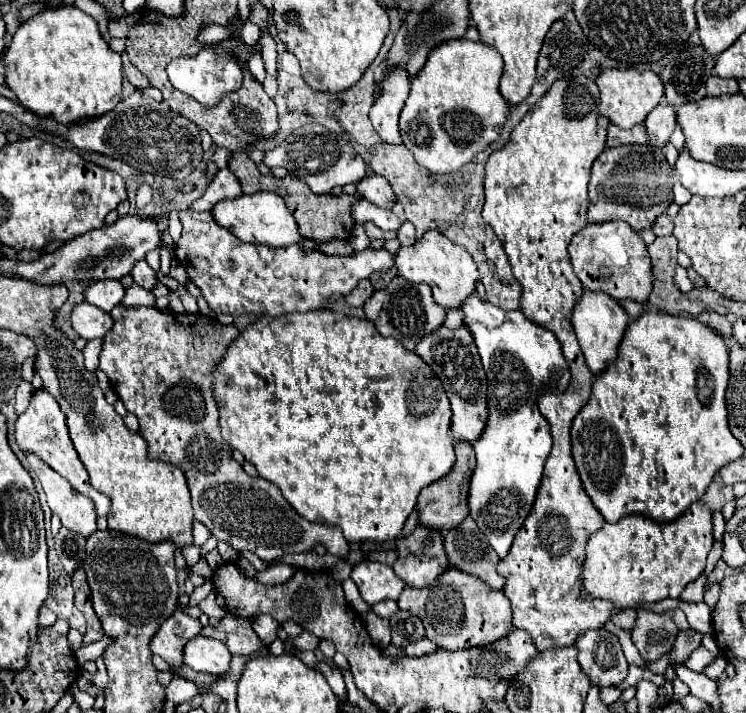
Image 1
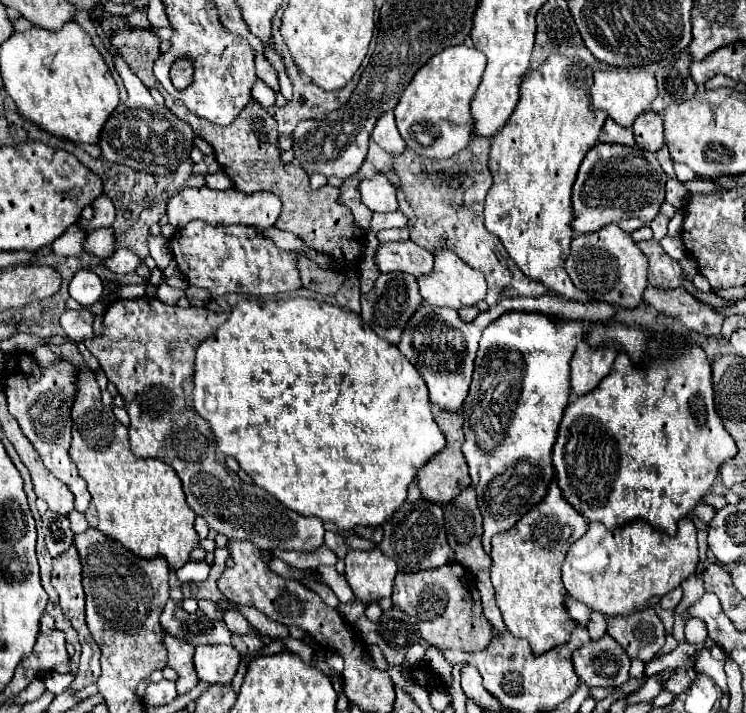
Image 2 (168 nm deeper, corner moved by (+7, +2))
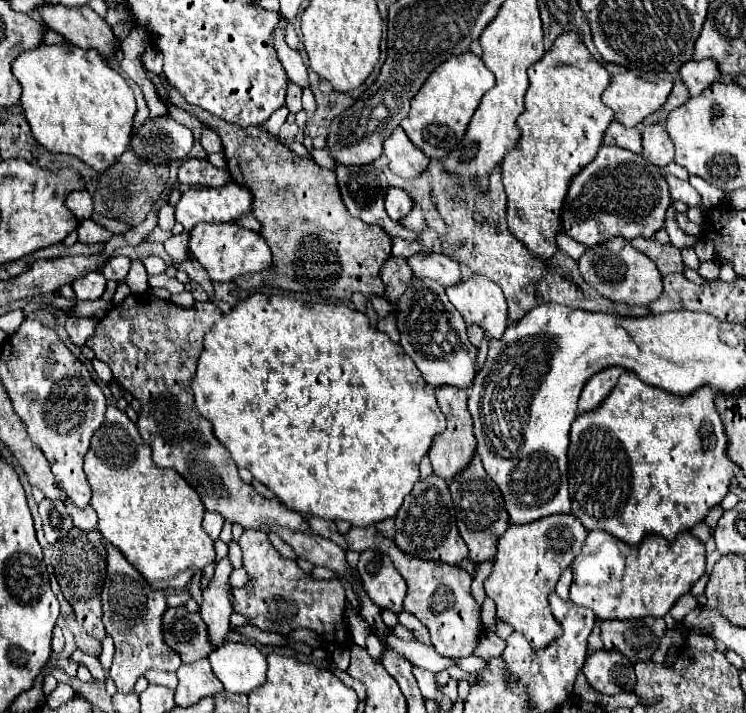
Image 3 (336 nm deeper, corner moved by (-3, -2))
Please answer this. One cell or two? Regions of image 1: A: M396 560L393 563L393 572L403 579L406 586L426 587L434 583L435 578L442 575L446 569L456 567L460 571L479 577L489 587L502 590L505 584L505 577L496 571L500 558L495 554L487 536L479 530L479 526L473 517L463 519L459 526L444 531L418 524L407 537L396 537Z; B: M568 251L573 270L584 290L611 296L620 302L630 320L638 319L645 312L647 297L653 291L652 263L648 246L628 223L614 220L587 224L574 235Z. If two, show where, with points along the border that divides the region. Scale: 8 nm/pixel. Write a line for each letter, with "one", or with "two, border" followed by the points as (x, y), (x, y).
A: two, border (443, 533), (443, 546), (450, 565)
B: two, border (620, 302), (624, 298), (629, 298), (645, 305)

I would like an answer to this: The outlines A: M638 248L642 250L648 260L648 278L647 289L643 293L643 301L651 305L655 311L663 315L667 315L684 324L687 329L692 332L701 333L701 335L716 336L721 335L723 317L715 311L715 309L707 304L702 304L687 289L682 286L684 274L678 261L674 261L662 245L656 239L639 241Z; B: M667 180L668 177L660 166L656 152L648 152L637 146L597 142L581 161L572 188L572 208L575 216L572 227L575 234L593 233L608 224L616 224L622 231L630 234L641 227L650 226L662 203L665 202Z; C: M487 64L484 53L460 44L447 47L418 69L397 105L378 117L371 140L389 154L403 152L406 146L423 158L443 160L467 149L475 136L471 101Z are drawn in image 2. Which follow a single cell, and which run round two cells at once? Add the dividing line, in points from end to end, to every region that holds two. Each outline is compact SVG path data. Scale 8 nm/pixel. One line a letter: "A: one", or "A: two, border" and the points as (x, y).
A: two, border (648, 284), (661, 289), (682, 287)
B: one
C: two, border (393, 109), (396, 128), (406, 145)

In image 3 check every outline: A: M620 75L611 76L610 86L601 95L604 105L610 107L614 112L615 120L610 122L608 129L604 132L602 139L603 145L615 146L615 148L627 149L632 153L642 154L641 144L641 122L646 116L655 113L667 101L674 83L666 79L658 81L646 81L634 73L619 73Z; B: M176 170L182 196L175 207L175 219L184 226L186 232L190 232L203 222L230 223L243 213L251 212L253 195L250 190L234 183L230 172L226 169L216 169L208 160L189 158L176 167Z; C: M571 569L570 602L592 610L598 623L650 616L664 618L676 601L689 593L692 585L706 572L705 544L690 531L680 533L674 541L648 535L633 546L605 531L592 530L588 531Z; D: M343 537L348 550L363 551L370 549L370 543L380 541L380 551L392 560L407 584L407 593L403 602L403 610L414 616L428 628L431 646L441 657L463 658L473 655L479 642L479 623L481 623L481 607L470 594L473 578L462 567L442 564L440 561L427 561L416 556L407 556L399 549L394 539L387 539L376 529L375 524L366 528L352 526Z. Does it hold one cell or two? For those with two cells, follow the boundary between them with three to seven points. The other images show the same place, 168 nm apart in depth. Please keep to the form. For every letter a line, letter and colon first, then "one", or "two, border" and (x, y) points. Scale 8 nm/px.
A: two, border (615, 120), (628, 127), (641, 127)
B: two, border (232, 182), (228, 182), (220, 187), (194, 185), (182, 189)
C: one
D: one

